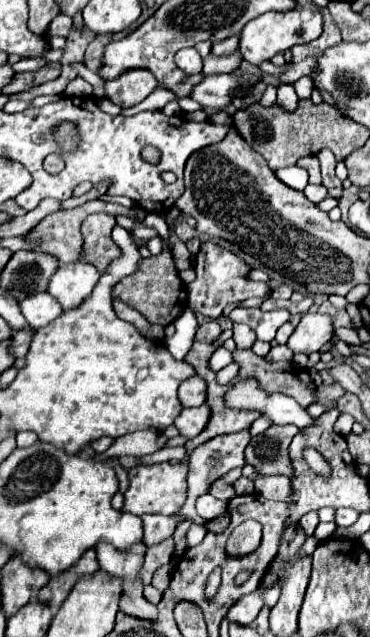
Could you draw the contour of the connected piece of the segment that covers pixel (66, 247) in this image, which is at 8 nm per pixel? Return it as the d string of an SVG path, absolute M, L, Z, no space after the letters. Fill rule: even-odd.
M93 200L93 202L87 202L79 208L73 208L73 210L59 210L59 212L53 212L49 216L45 216L39 226L35 226L35 230L31 232L31 238L41 238L39 246L35 248L37 252L49 252L53 254L59 262L63 264L69 264L69 262L75 262L77 258L81 258L83 254L83 238L81 238L81 222L85 220L85 216L93 214L93 212L105 212L105 214L111 214L111 216L117 216L117 214L123 214L131 219L141 222L147 212L142 209L128 209L119 206L119 204L111 204L111 202L103 202L103 200Z

